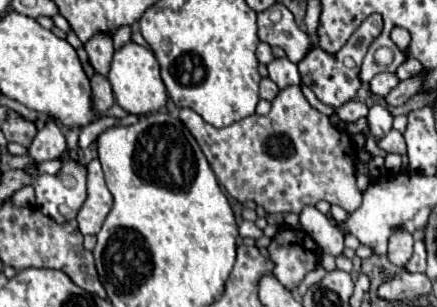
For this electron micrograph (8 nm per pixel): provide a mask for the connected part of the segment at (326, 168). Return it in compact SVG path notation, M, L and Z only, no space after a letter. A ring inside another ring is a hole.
M299 86L283 88L277 94L277 98L271 102L271 112L261 118L257 116L257 128L251 122L251 116L227 128L213 128L211 124L203 122L203 118L191 108L183 108L179 118L189 128L189 132L195 136L197 144L207 156L207 162L211 164L215 176L219 178L219 184L239 202L253 200L255 204L261 204L265 212L271 212L271 214L273 212L301 214L305 206L315 206L319 200L337 204L345 208L347 212L357 210L361 204L361 192L355 186L355 160L353 160L351 142L343 142L341 132L329 124L329 118L309 106ZM279 138L287 140L291 148L269 148L271 142Z

